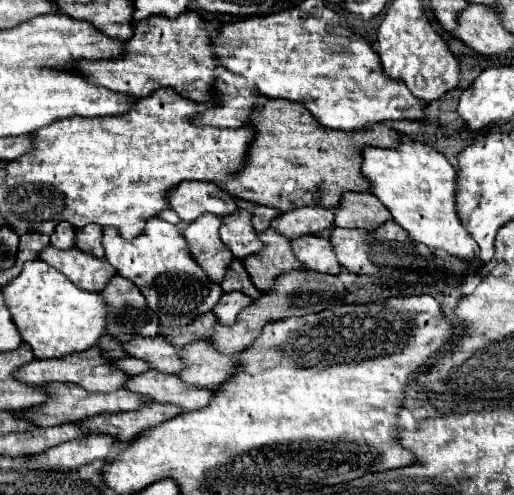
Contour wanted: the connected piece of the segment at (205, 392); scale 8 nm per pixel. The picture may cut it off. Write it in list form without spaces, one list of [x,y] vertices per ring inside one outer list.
[[[149,370],[143,374],[135,374],[131,382],[125,384],[129,390],[139,394],[151,394],[155,402],[171,402],[181,406],[183,410],[199,410],[205,408],[217,394],[215,388],[191,386],[183,382],[175,374],[165,374],[159,370]]]

